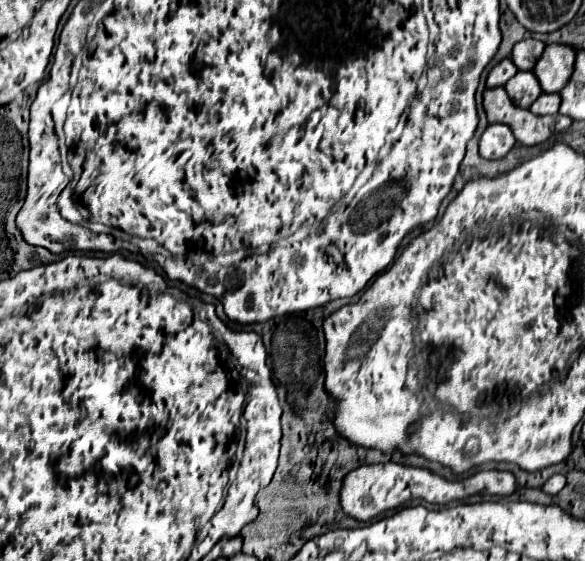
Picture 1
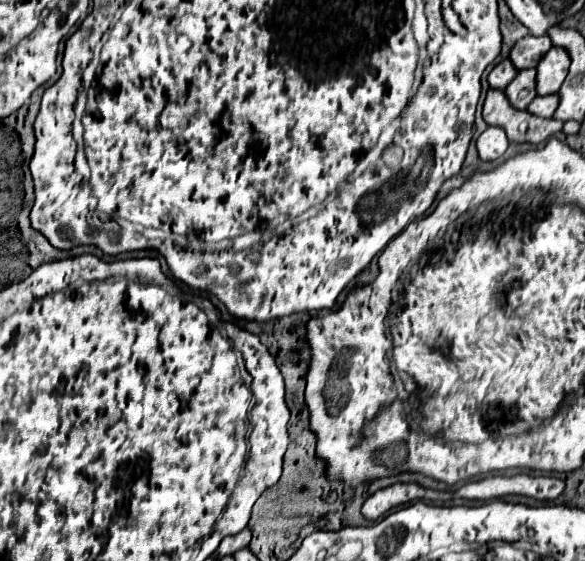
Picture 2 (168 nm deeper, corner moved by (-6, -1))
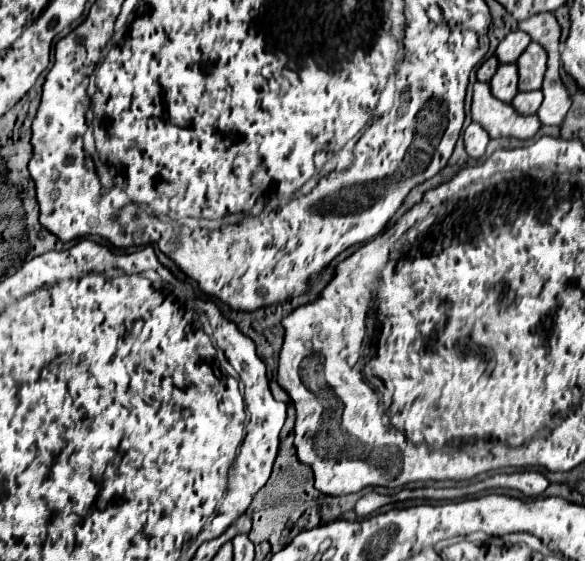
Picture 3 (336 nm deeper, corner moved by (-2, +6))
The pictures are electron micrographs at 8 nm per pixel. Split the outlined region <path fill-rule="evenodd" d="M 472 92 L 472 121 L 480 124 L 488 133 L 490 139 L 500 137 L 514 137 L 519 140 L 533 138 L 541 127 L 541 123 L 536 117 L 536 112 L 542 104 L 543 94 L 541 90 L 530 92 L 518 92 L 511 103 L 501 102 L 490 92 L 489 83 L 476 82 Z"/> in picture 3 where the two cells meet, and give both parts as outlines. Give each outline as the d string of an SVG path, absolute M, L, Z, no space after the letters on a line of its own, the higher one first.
M476 82L473 89L472 121L480 124L490 139L514 137L525 141L539 132L541 123L536 114L520 114L511 103L501 102L492 96L489 83Z
M541 90L530 92L518 92L511 101L511 106L520 114L534 115L542 104L543 94Z

